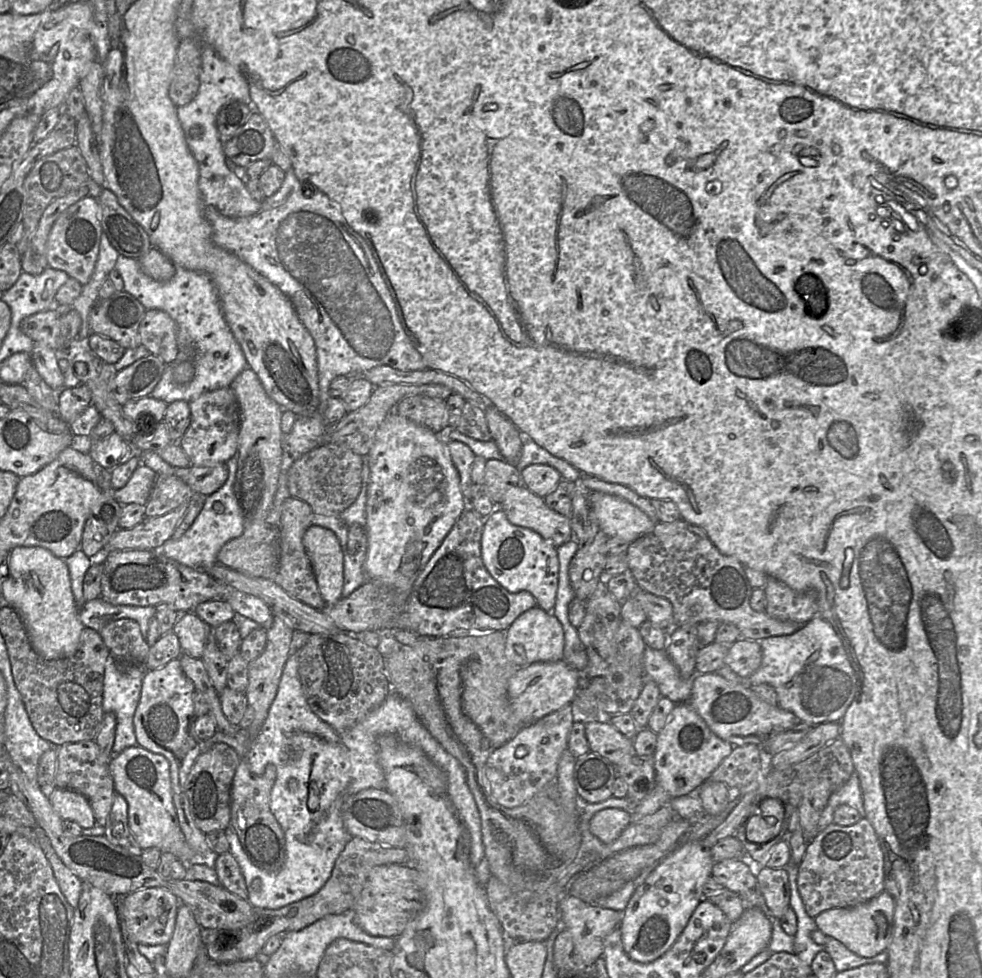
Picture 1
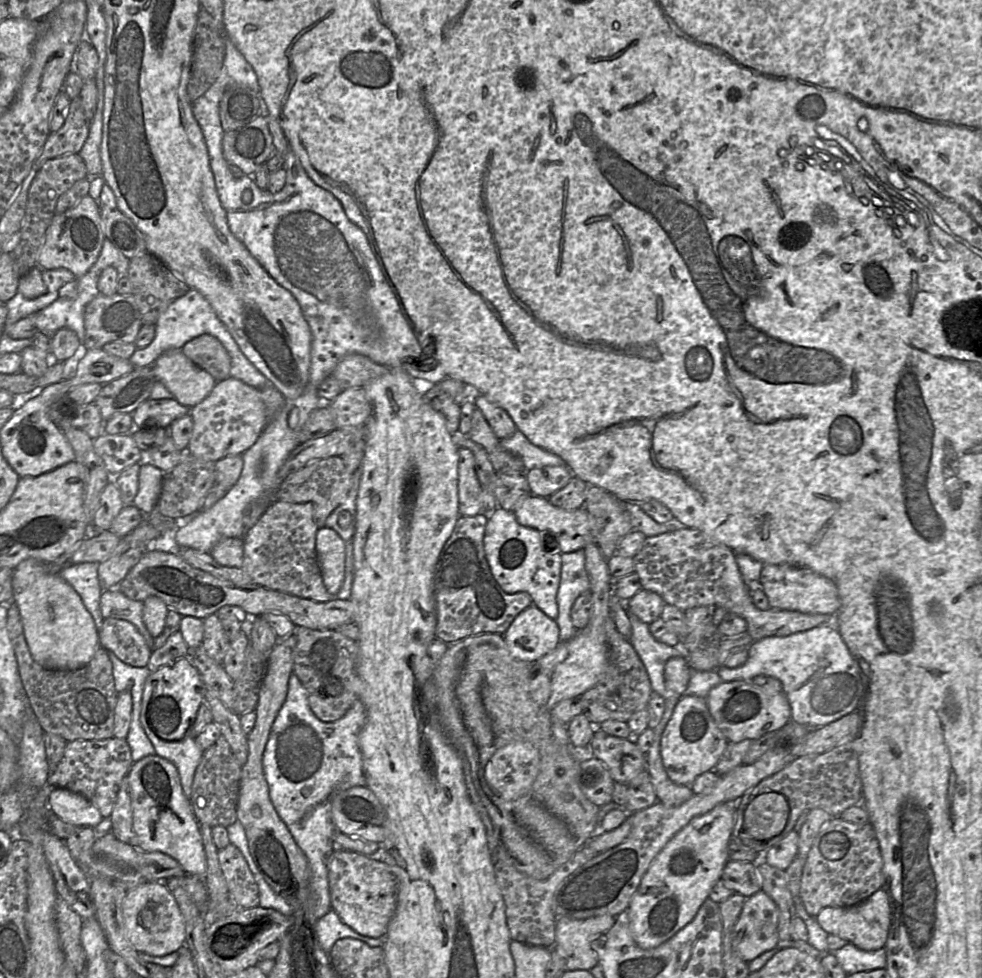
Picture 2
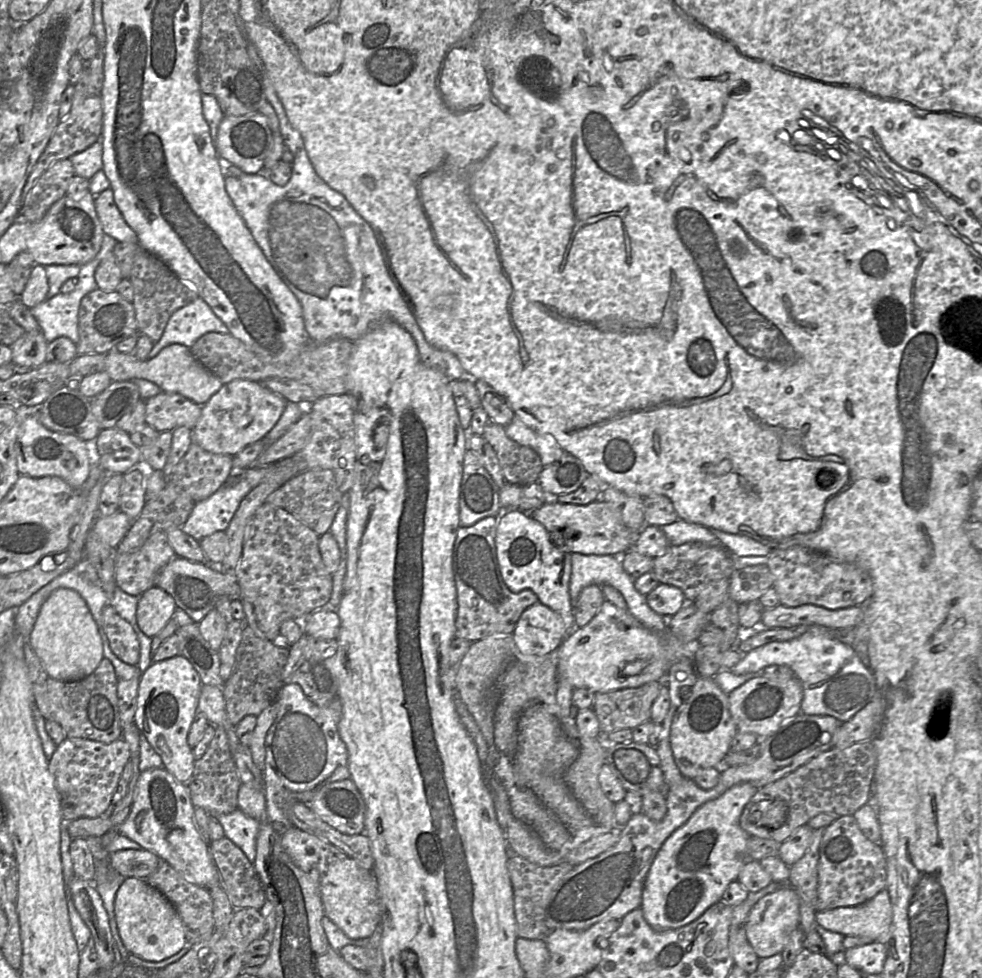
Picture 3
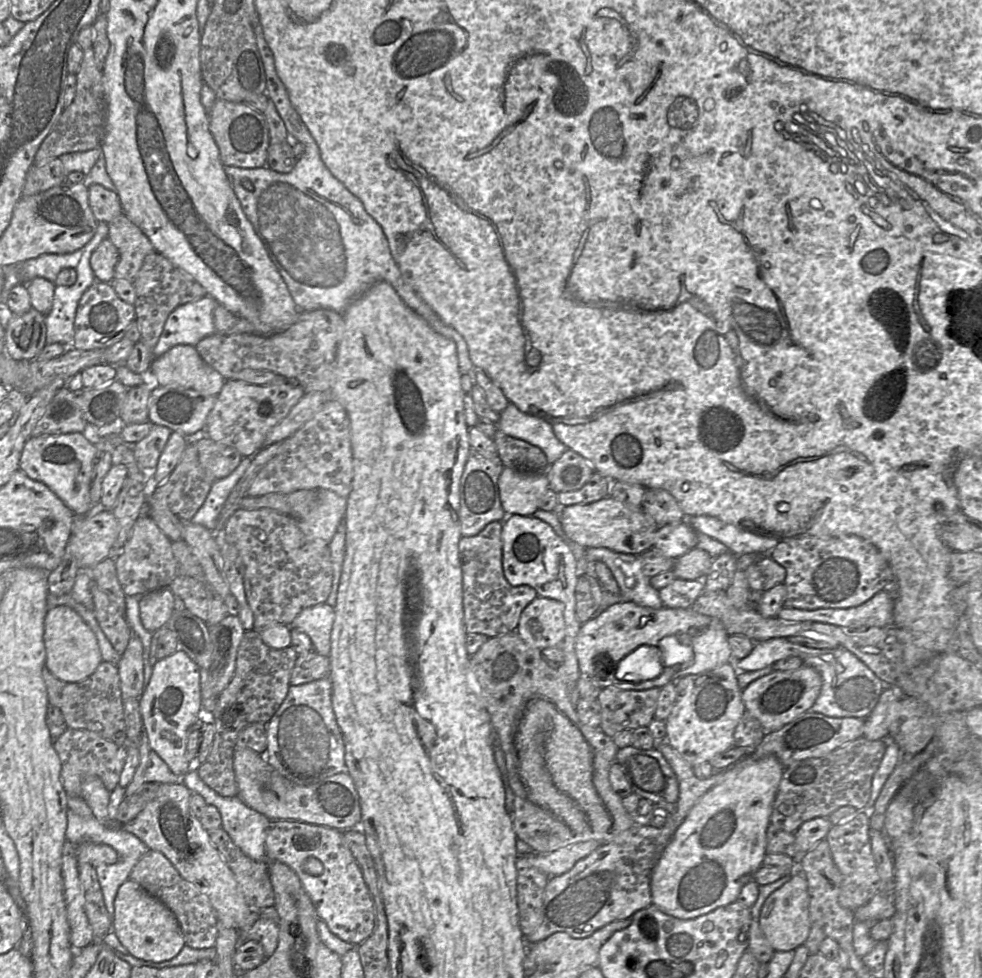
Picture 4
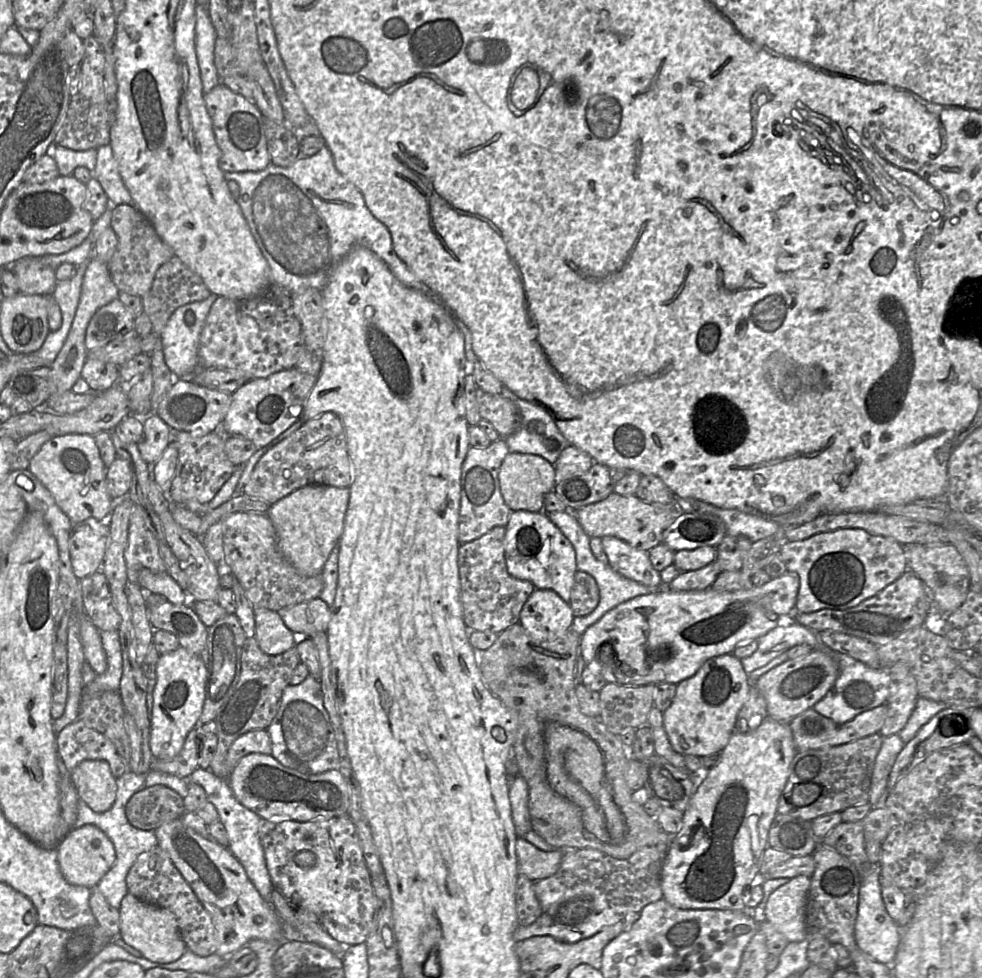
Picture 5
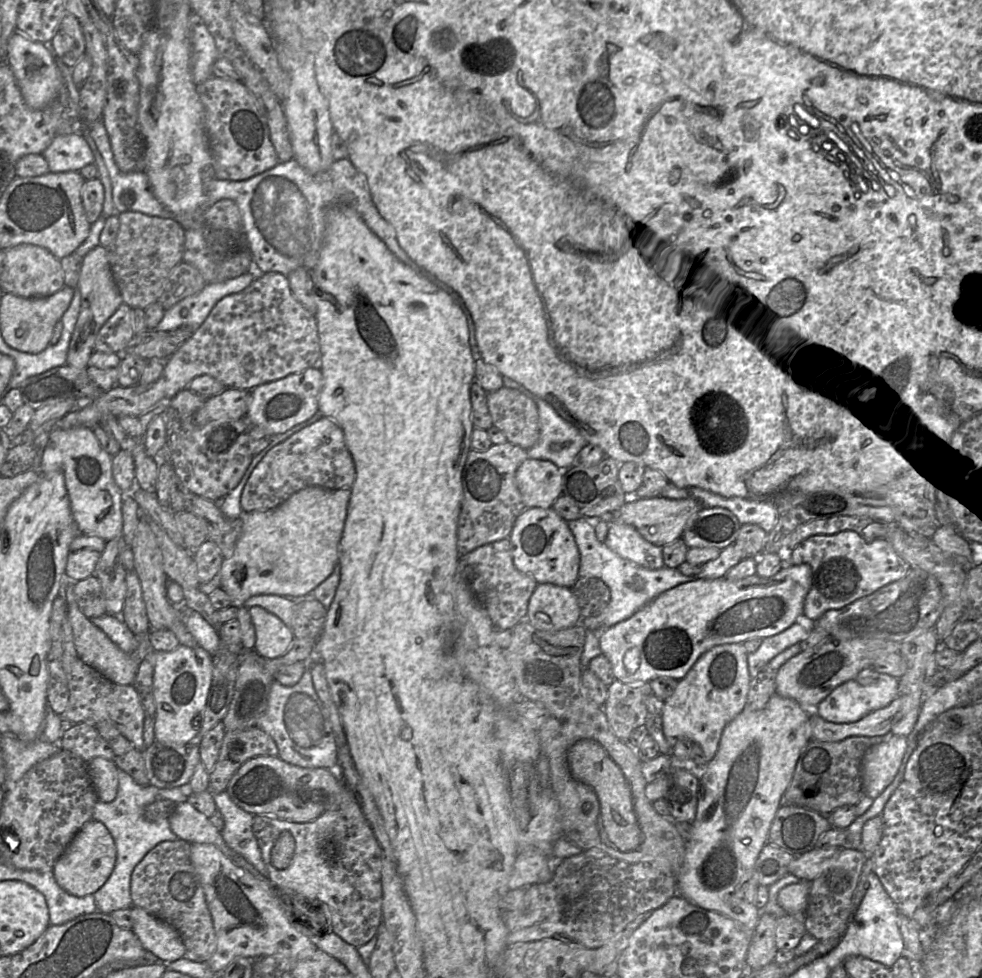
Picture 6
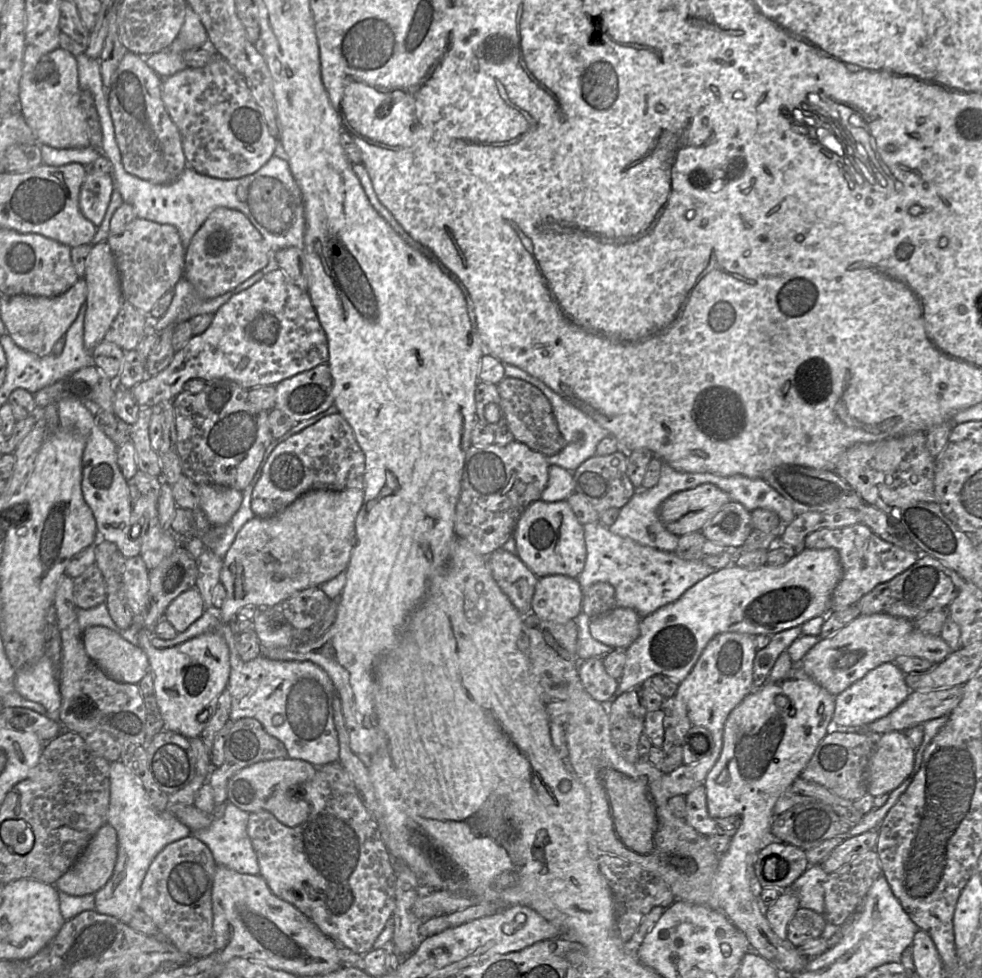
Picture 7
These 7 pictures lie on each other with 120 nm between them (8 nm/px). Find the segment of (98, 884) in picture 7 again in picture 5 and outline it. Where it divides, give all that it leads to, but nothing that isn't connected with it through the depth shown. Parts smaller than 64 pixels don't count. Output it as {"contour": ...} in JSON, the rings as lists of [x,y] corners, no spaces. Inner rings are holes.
{"contour":[[[85,824],[72,829],[61,840],[57,847],[57,857],[60,871],[68,883],[92,889],[114,865],[116,852],[113,843],[101,829]]]}

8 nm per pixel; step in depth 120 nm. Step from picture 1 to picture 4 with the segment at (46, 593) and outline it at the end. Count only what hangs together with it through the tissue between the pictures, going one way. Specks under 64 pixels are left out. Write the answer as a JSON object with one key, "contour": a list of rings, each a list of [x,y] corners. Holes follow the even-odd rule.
{"contour":[[[59,605],[47,611],[43,641],[46,650],[45,666],[61,681],[80,682],[89,677],[102,662],[95,634],[81,616],[68,606]]]}

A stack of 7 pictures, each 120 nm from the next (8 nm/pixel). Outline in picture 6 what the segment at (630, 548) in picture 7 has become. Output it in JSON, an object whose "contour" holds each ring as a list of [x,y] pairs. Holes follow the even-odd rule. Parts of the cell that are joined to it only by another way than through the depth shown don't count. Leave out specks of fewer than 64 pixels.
{"contour":[[[586,518],[567,521],[580,552],[579,577],[596,577],[610,589],[611,598],[608,606],[598,616],[582,618],[580,624],[590,631],[602,631],[619,622],[625,621],[660,594],[696,577],[683,575],[677,568],[664,566],[660,569],[647,569],[613,552],[605,542],[600,542],[595,533],[595,526]]]}

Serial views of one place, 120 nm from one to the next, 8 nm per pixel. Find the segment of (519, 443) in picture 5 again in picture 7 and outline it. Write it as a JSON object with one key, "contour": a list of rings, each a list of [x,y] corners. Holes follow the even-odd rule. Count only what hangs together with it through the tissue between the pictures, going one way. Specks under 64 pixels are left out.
{"contour":[[[502,363],[505,377],[517,378],[526,381],[537,387],[549,400],[554,418],[556,420],[559,432],[566,441],[565,447],[555,455],[547,456],[550,464],[558,465],[570,472],[574,472],[585,460],[595,455],[598,443],[609,435],[608,431],[602,428],[590,416],[576,408],[560,395],[556,394],[541,380],[528,374],[524,370],[508,363]]]}

